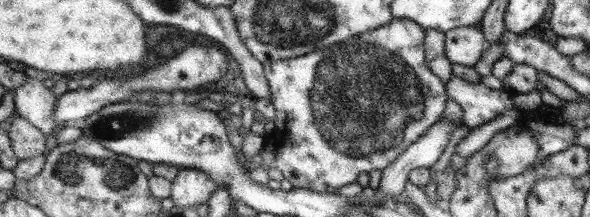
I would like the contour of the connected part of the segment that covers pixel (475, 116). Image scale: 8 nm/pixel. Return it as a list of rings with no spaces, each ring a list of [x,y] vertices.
[[[456,76],[448,78],[447,92],[448,99],[460,107],[462,123],[468,128],[486,124],[504,110],[516,110],[510,93],[491,90],[482,83],[470,84]]]

